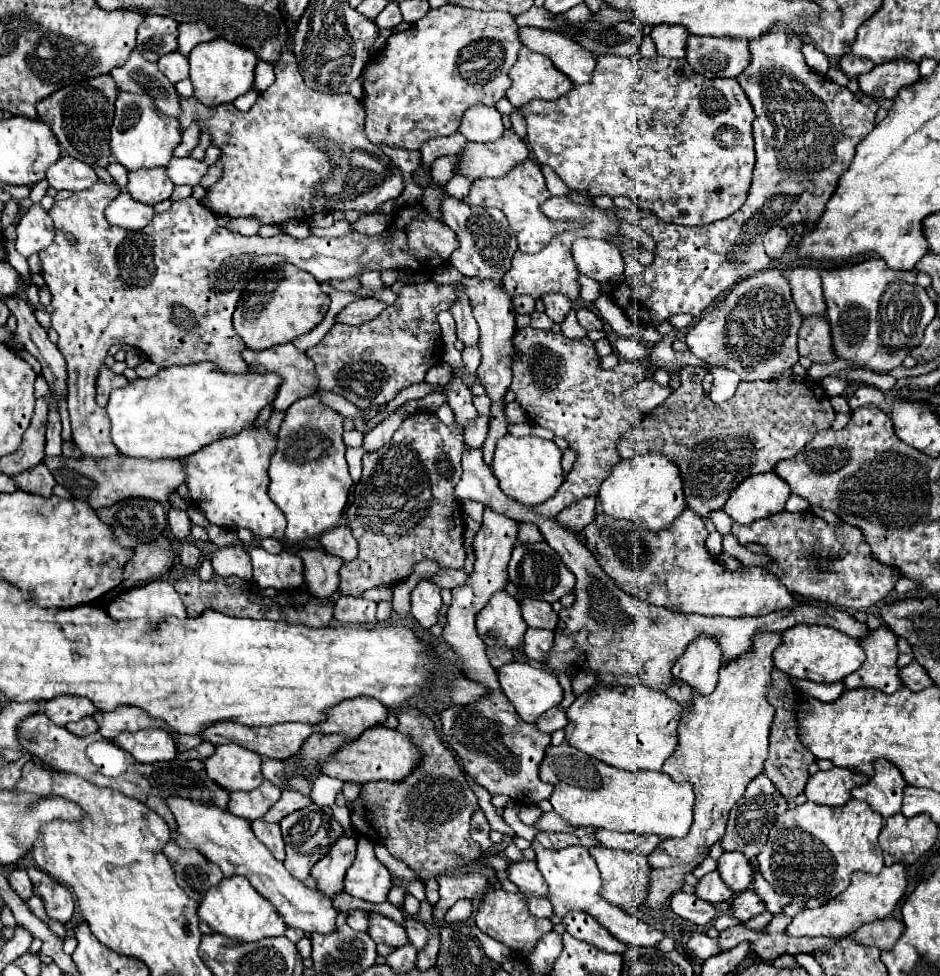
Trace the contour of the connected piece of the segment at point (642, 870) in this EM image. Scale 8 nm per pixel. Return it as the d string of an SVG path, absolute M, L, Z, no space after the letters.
M595 846L589 848L591 858L597 862L597 868L601 872L601 880L603 880L603 888L601 888L601 896L611 902L613 906L633 906L639 908L643 904L647 886L649 886L649 860L643 854L635 854L635 852L623 852L623 850L613 850L613 848L605 848L605 846Z

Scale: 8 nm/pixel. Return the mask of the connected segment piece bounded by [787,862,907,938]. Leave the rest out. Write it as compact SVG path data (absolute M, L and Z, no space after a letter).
M897 862L893 866L883 866L877 876L865 874L865 872L853 872L851 884L841 896L829 900L821 908L799 912L789 924L787 932L789 936L831 936L831 938L847 936L849 932L855 932L855 928L863 924L887 918L895 910L897 902L903 898L905 890L907 890L907 866L905 864Z

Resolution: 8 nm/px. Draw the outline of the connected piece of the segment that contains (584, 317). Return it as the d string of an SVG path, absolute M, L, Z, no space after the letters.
M587 308L577 310L577 320L587 330L601 330L603 328L603 320L597 314L593 314L591 310L587 310Z

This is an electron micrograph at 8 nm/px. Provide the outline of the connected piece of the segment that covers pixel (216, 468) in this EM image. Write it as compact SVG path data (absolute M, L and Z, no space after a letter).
M251 426L233 438L221 438L199 452L185 456L185 484L207 522L229 530L249 528L261 538L283 538L285 516L267 494L267 470L273 452L275 438L267 432L267 428Z

